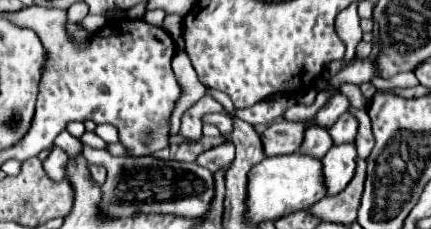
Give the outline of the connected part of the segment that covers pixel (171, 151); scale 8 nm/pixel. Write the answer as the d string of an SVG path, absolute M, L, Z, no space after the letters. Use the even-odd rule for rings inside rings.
M202 135L200 141L188 145L188 143L180 143L180 145L168 145L164 149L160 149L156 153L158 159L174 159L174 161L194 161L202 151L214 147L222 143L222 137L206 137Z

